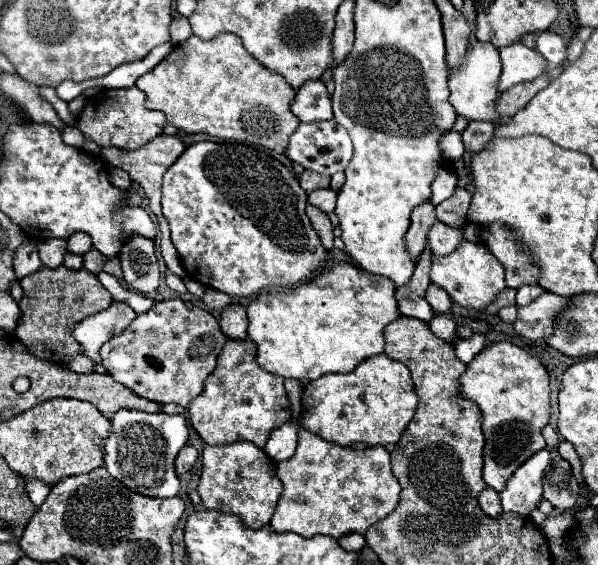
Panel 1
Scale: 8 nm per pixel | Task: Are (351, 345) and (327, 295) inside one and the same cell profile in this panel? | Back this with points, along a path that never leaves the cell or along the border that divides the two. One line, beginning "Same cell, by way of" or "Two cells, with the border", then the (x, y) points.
Same cell, by way of (339, 322)

